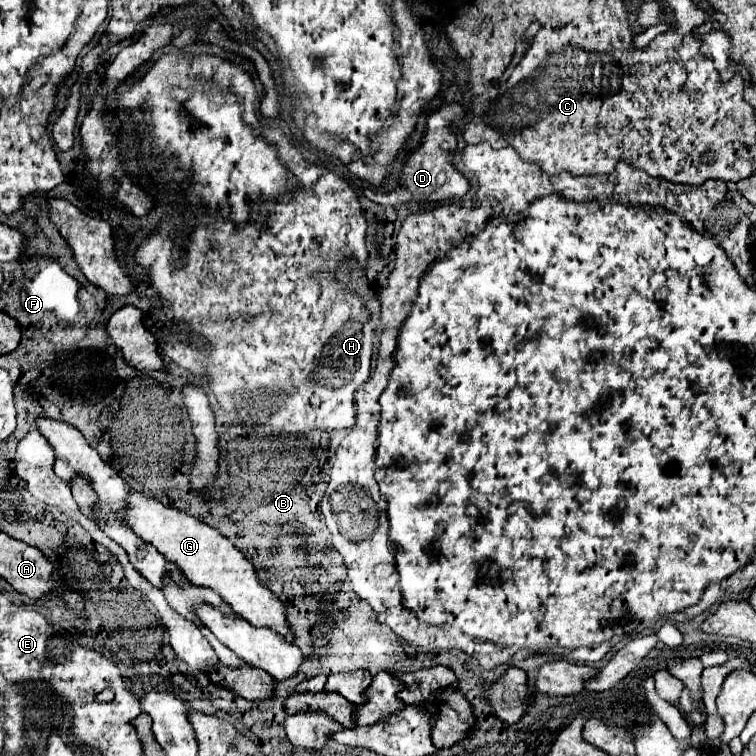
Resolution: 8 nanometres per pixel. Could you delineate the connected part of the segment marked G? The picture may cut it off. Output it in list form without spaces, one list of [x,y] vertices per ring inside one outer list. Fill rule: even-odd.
[[[132,491],[132,499],[128,499],[126,519],[136,535],[142,535],[142,539],[152,543],[168,561],[176,563],[190,583],[216,591],[238,615],[248,619],[248,623],[274,627],[274,631],[284,635],[286,641],[294,641],[294,635],[286,627],[284,605],[280,603],[280,599],[276,599],[270,589],[264,589],[258,583],[254,565],[246,561],[244,555],[216,529],[194,519],[188,513],[164,507],[160,501],[136,491]]]

